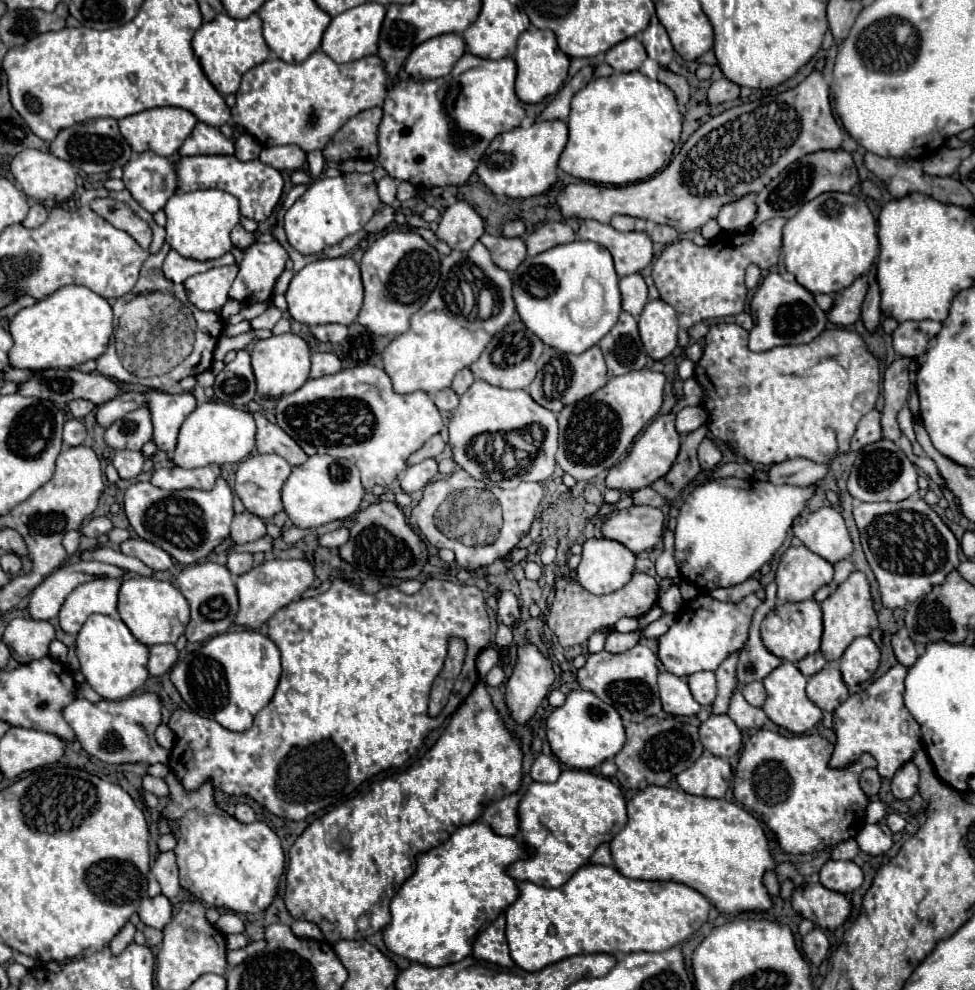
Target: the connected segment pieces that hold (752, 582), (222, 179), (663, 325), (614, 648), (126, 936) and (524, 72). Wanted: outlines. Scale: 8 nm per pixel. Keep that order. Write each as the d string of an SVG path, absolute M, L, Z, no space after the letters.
M750 578L750 580L746 580L746 582L738 584L738 586L710 590L708 594L710 594L712 598L716 598L716 600L722 600L722 602L734 602L734 604L736 604L736 602L740 602L744 596L748 596L748 594L756 592L758 588L760 588L758 580L756 580L756 578Z
M184 156L176 162L176 174L178 174L178 190L180 192L192 192L192 190L204 190L204 188L218 188L238 198L242 216L264 222L276 208L276 204L282 198L282 176L276 168L262 164L260 160L240 162L236 156Z
M650 300L638 320L644 350L652 360L662 360L678 346L678 318L670 304L664 300Z
M640 626L640 630L636 630L636 632L626 632L626 634L612 630L612 632L608 634L608 638L606 638L606 650L612 652L612 654L626 652L626 650L630 650L630 648L634 648L634 646L638 644L640 636L642 636L642 626Z
M128 922L128 924L114 936L114 940L110 942L110 952L112 952L114 956L122 954L122 950L126 950L126 946L134 942L134 934L136 934L136 928L134 928L132 922Z
M530 28L526 32L520 34L518 38L518 48L514 54L516 66L518 66L518 76L516 76L516 94L522 102L528 104L538 104L548 96L554 96L566 76L568 76L568 66L570 66L570 58L558 48L556 44L556 36L552 30L538 30L538 28Z

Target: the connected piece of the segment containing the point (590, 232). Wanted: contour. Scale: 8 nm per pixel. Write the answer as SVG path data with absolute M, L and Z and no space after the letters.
M584 220L578 238L608 248L614 256L614 266L620 278L644 270L654 256L652 240L646 232L618 232L610 224L600 224L596 220Z

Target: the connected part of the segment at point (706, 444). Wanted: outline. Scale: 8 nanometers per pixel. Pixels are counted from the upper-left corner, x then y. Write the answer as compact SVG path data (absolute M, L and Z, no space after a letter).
M702 440L700 448L698 448L698 460L700 460L700 468L710 472L716 468L716 464L720 462L720 450L710 442L710 440Z

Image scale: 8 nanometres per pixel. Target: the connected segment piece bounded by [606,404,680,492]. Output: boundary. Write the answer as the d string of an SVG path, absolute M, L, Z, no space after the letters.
M676 404L672 412L654 418L654 422L634 442L630 454L624 460L620 460L608 472L608 476L606 476L606 486L608 488L616 488L616 490L622 490L622 492L632 492L636 488L650 486L654 480L662 478L670 470L670 466L676 460L678 448L680 448L680 436L678 436L676 428L674 428L674 418L676 418L678 410L680 410L680 404Z

